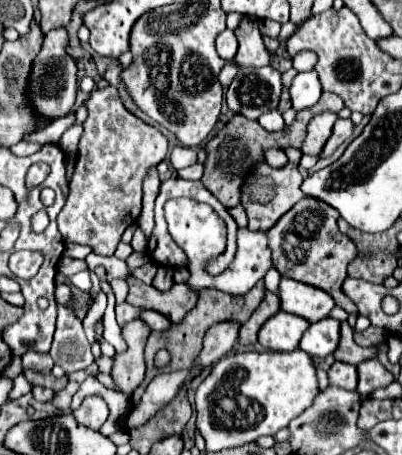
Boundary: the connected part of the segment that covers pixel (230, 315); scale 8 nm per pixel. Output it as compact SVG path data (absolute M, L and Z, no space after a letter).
M257 284L257 288L251 288L245 296L225 296L223 292L199 292L199 300L197 300L197 306L179 322L179 324L171 324L169 330L165 332L153 332L147 340L147 346L145 346L145 362L147 362L147 376L145 376L145 382L133 392L133 404L139 404L141 400L141 394L145 392L147 384L151 382L153 376L157 376L159 372L165 372L165 368L157 368L155 366L155 374L153 374L153 360L155 360L155 354L159 348L165 348L169 350L171 354L171 362L167 366L169 372L173 370L191 370L193 364L195 364L195 358L197 354L201 352L203 348L203 336L205 332L213 326L213 324L219 324L219 322L237 322L237 324L245 324L249 320L249 316L253 314L253 310L261 304L263 300L263 294L265 294L265 286L263 284Z

